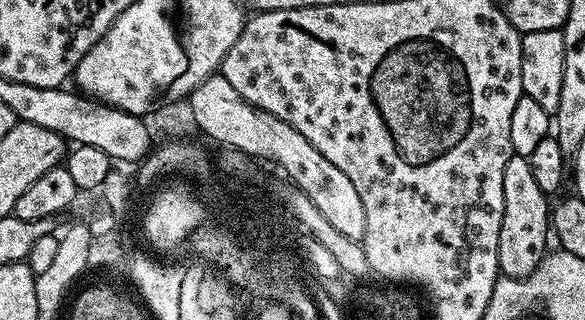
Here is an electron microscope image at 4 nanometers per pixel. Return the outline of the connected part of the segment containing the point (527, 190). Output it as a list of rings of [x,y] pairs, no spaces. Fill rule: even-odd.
[[[512,155],[504,166],[504,218],[500,222],[500,242],[496,246],[498,271],[507,280],[525,280],[546,257],[552,240],[552,204],[548,193],[540,190],[525,156]]]

